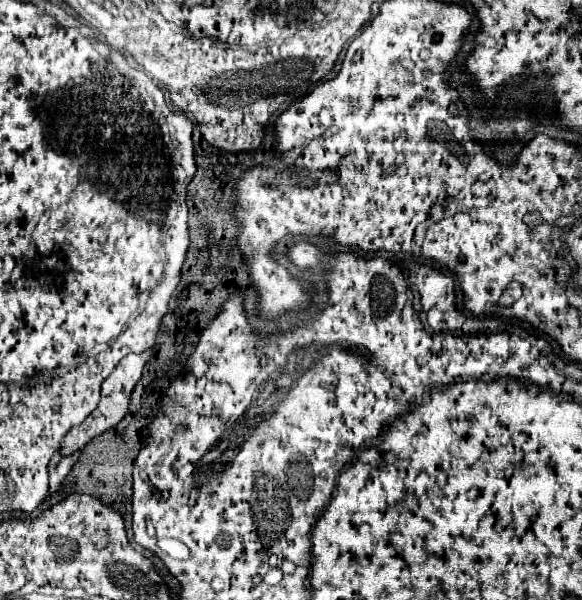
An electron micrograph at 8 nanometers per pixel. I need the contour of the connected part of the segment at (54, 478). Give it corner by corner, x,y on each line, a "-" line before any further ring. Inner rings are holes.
77,451
77,455
69,455
69,457
61,457
59,453
53,455
53,459
49,461
49,493
47,495
53,495
59,491
61,483
69,475
77,457
79,457
79,451

